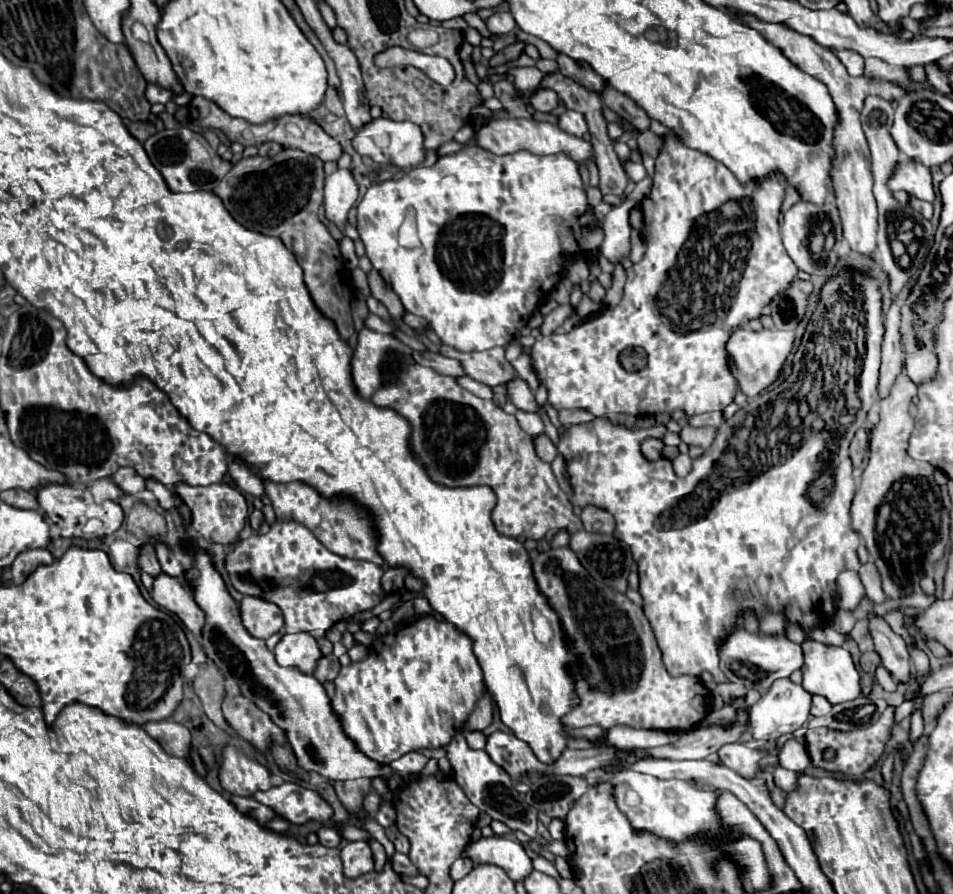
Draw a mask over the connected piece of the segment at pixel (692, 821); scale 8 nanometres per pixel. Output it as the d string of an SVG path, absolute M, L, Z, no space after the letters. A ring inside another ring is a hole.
M619 772L611 778L611 782L615 784L615 800L619 810L627 814L637 830L647 830L673 842L681 842L697 832L703 832L709 838L725 832L719 816L713 810L713 802L717 798L715 790L699 790L695 784L685 780L659 780L637 772ZM629 794L635 794L639 802L627 802Z

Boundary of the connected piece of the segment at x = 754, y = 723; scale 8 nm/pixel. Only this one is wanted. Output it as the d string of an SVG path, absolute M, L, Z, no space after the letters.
M781 678L773 682L767 694L763 694L749 710L751 720L751 734L755 740L777 740L783 734L791 734L801 728L809 720L811 708L811 694L803 688L793 684L789 678Z

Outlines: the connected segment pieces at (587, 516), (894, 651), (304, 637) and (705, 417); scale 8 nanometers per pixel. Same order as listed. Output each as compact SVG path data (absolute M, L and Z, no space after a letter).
M585 506L581 512L581 522L583 528L589 532L601 532L601 534L613 534L615 530L615 520L609 512L595 508L595 506Z
M869 612L867 620L869 620L869 634L873 638L875 650L881 656L885 668L893 672L897 680L907 680L911 672L911 660L909 660L909 650L905 640L889 628L883 616Z
M309 632L283 634L275 646L275 658L279 666L299 668L303 674L313 674L317 660L321 658L317 640Z
M709 412L709 414L695 414L689 416L689 426L713 426L717 428L719 424L723 424L723 416L721 412Z

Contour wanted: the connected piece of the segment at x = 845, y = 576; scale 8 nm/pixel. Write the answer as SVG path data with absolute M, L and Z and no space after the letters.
M845 570L837 576L837 608L855 610L863 596L865 596L865 588L857 572Z

